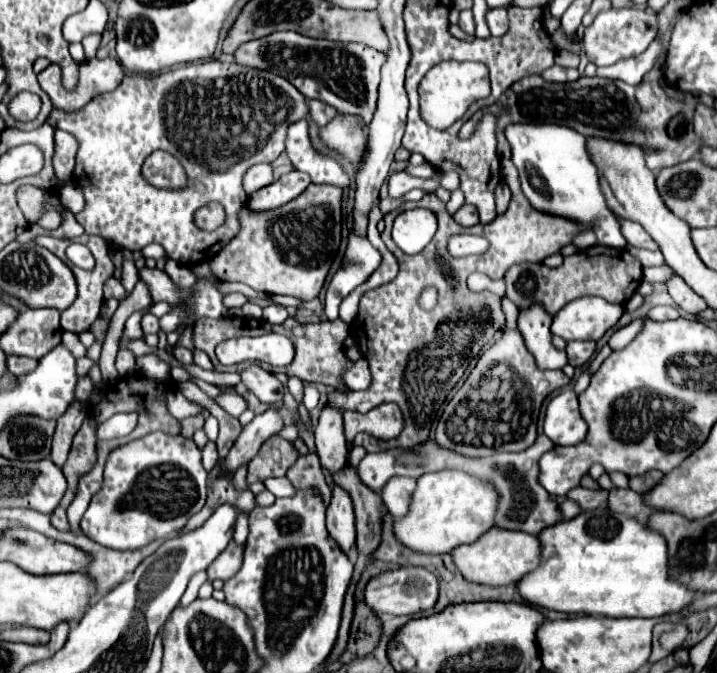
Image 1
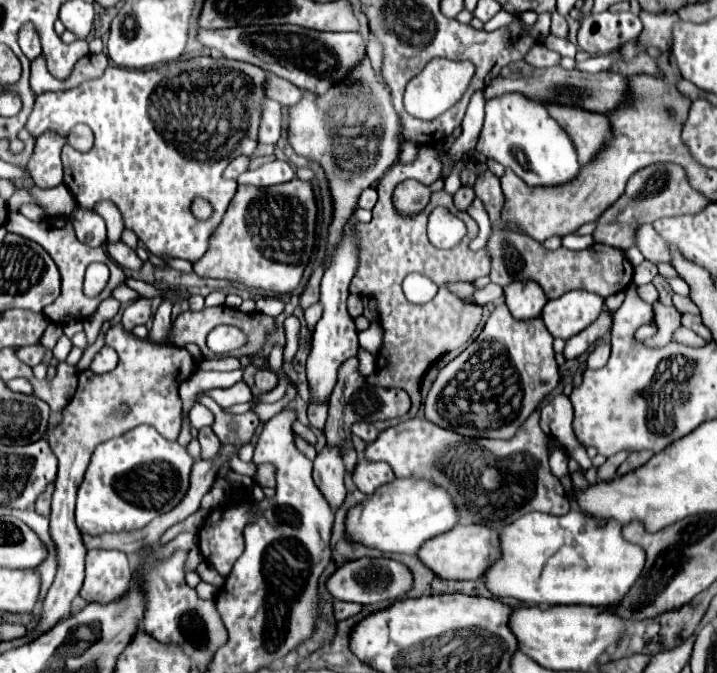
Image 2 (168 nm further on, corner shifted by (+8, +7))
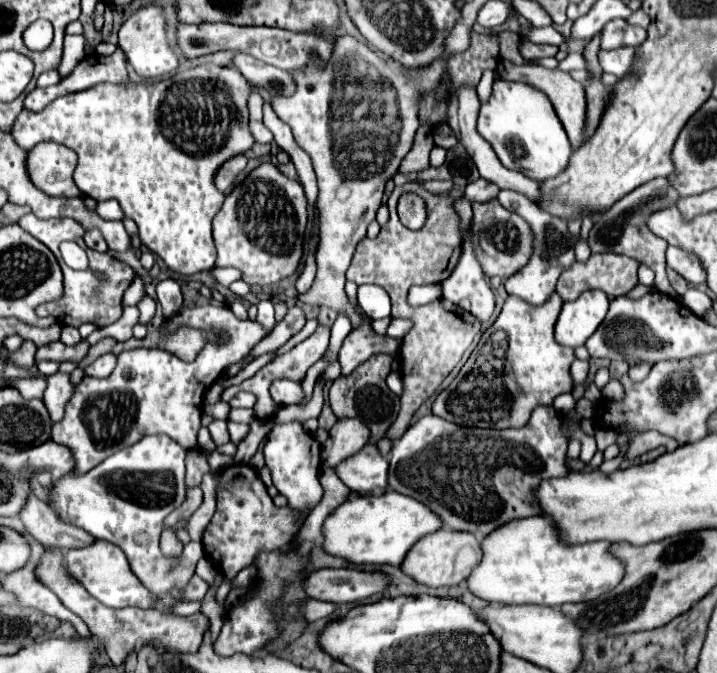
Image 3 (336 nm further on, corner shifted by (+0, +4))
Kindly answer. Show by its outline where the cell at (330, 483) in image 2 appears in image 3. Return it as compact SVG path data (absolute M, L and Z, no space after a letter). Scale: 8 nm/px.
M344 418L336 420L336 424L330 428L330 436L324 442L322 448L322 460L324 466L334 468L354 452L358 452L370 438L368 426L362 420L356 418Z

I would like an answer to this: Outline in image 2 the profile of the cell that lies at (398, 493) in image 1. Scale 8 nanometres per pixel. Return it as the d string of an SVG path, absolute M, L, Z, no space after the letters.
M358 461L356 471L352 473L354 485L364 493L372 495L380 485L394 481L396 475L392 473L392 467L388 463L370 463L370 461Z

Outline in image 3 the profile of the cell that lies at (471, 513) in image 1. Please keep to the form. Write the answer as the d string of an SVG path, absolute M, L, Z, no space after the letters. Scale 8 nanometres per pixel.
M388 490L382 496L374 496L374 494L366 494L360 498L352 498L346 500L344 504L340 504L340 508L336 508L336 512L330 512L330 516L324 520L324 528L322 528L322 536L324 536L324 552L330 556L338 556L344 558L352 564L392 564L398 566L406 552L426 534L432 534L436 530L440 530L444 524L442 520L430 510L426 508L422 502L398 494L394 490Z

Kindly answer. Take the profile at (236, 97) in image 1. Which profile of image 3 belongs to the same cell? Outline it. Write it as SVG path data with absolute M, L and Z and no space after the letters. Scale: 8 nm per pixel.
M210 64L200 66L192 74L174 74L156 84L98 84L90 90L60 96L40 112L28 112L24 108L10 134L24 150L48 140L72 148L78 154L74 170L76 186L96 202L116 198L122 212L136 222L142 244L158 254L168 268L182 276L190 276L214 268L216 262L212 218L222 208L226 196L216 190L212 178L222 162L236 154L244 154L254 144L248 130L248 94L250 86L236 68Z

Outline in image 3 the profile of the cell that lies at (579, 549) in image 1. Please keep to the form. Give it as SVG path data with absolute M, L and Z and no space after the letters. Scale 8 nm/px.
M530 516L524 520L510 520L504 528L496 528L496 532L488 534L482 544L482 562L468 576L468 590L486 600L498 604L544 604L544 606L562 606L566 602L588 602L598 598L600 594L612 590L620 584L624 576L624 564L614 558L608 548L608 542L588 542L578 546L568 546L558 540L558 530L552 528L552 522L544 516Z

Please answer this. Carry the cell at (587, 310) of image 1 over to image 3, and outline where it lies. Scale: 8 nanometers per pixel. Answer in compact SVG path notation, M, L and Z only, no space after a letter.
M586 290L574 302L564 302L556 322L556 342L578 348L594 334L608 312L608 296L602 290Z

